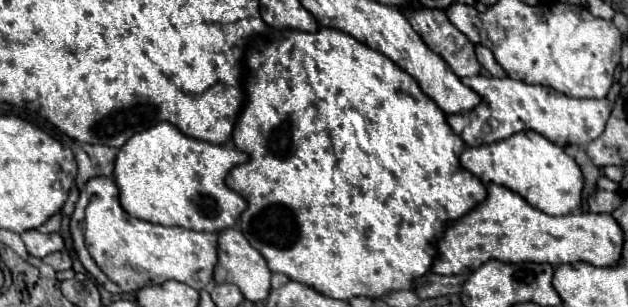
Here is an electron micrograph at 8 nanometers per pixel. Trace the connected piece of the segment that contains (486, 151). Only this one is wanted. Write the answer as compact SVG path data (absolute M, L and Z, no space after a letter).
M523 130L513 134L511 138L483 144L477 148L467 146L459 156L459 162L483 184L493 182L505 186L523 196L533 208L539 208L541 212L547 212L551 216L571 214L581 206L583 176L579 166L557 144L549 142L545 136L533 130Z

